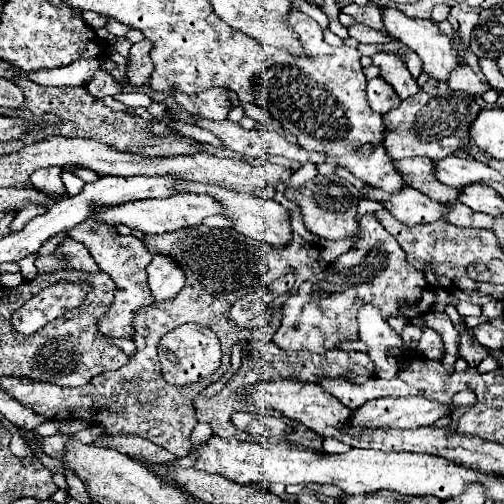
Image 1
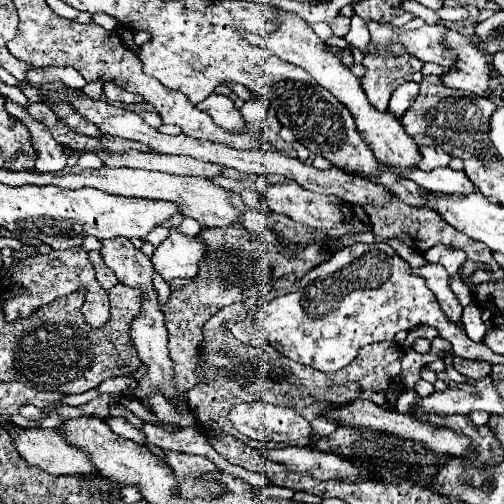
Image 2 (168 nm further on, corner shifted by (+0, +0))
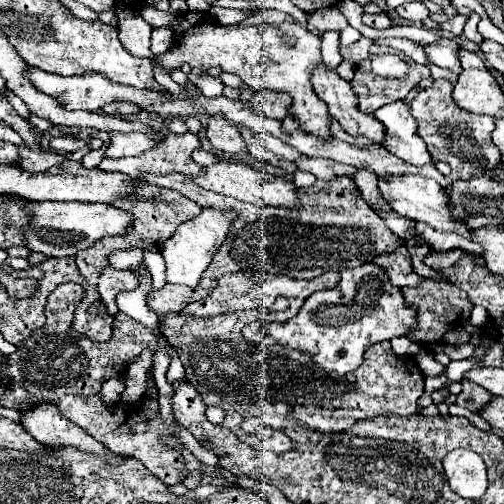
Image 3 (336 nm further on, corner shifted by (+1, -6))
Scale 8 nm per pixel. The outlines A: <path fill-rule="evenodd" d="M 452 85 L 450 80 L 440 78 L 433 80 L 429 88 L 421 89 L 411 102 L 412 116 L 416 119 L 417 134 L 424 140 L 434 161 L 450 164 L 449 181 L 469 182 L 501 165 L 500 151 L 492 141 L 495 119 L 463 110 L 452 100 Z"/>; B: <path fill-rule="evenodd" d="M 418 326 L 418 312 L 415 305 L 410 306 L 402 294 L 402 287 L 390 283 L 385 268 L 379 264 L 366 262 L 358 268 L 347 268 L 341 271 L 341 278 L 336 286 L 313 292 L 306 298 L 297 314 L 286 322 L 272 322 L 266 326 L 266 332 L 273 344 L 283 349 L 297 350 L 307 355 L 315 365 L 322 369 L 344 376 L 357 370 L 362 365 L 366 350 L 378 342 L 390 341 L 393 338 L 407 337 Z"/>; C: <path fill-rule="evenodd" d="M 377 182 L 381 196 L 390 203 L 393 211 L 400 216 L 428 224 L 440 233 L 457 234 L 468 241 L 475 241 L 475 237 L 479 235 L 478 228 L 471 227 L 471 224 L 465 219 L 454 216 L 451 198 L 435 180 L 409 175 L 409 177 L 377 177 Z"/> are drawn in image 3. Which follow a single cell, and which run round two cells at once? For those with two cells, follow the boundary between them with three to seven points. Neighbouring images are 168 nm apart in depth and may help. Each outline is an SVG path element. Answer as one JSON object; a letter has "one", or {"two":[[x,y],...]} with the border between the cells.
{"A":"one","B":"one","C":"one"}

